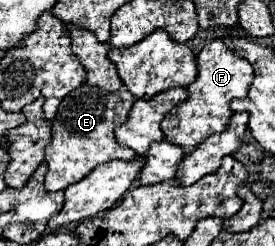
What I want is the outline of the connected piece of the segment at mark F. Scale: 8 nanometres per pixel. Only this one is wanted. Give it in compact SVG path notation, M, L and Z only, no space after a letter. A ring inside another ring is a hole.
M222 38L210 40L198 54L198 76L186 88L188 100L172 108L172 112L168 112L168 116L164 116L162 120L162 132L166 140L182 146L184 154L188 154L210 134L222 132L228 124L228 118L232 116L232 110L228 106L230 100L244 98L248 94L252 80L254 80L254 72L248 60L236 58L236 54L224 44Z

